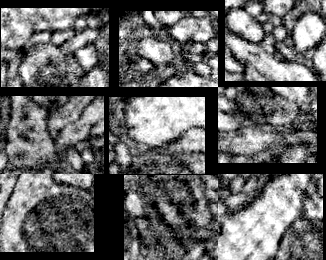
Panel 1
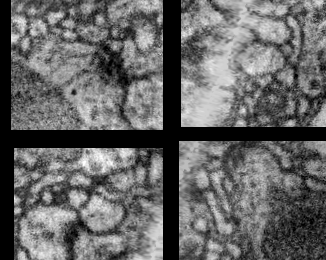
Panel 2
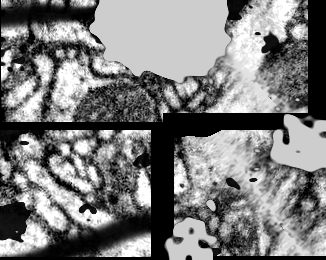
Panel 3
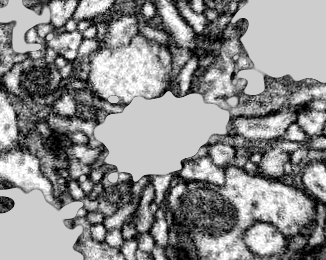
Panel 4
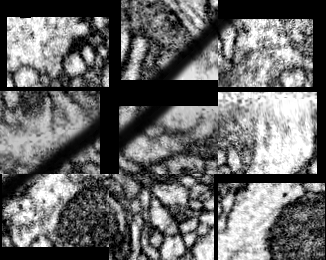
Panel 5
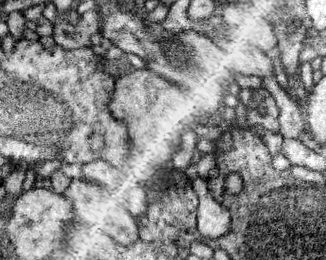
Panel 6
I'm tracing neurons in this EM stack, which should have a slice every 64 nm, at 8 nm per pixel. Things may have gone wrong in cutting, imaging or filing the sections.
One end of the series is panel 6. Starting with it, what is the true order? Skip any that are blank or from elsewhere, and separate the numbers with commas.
6, 2, 4, 5, 3, 1

